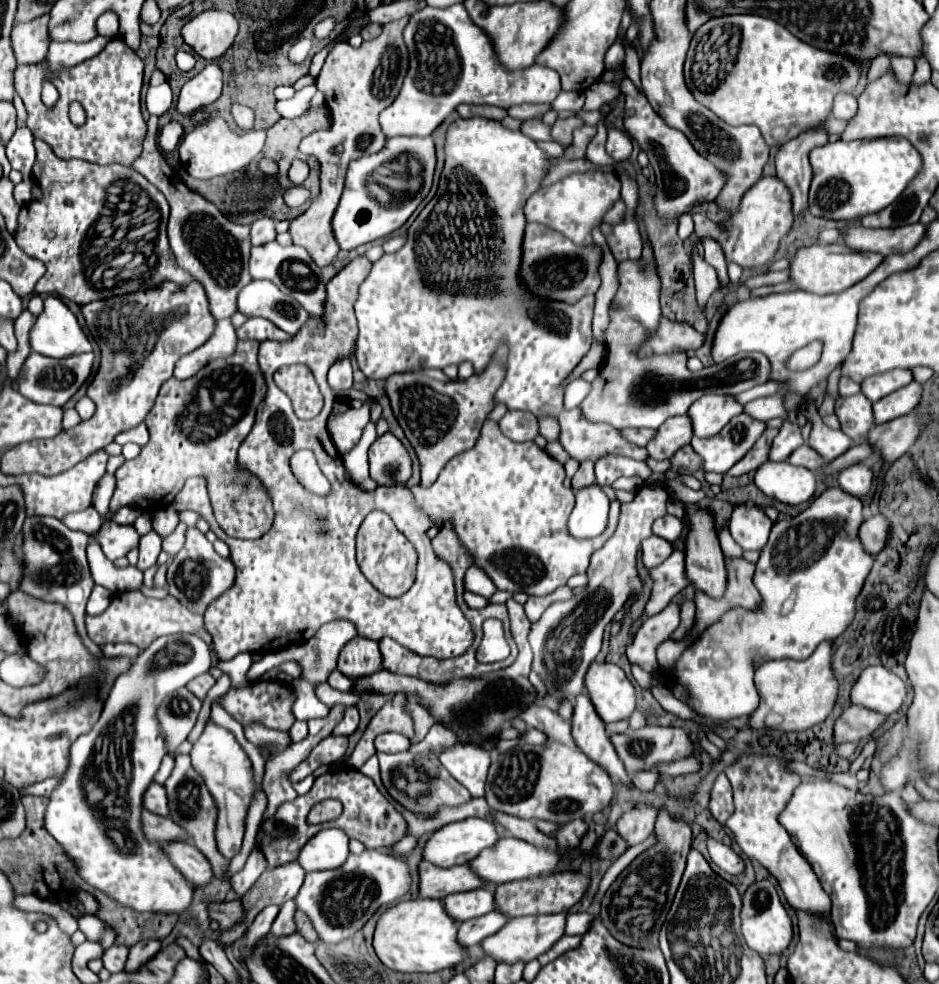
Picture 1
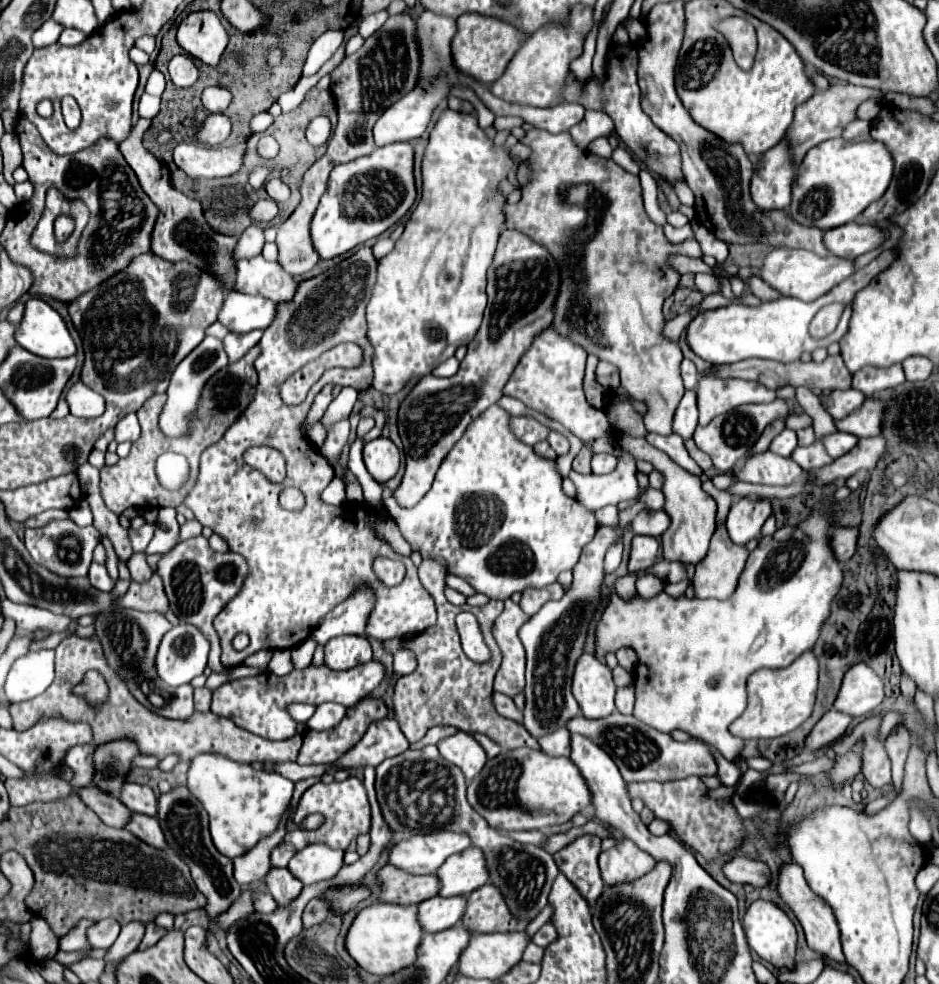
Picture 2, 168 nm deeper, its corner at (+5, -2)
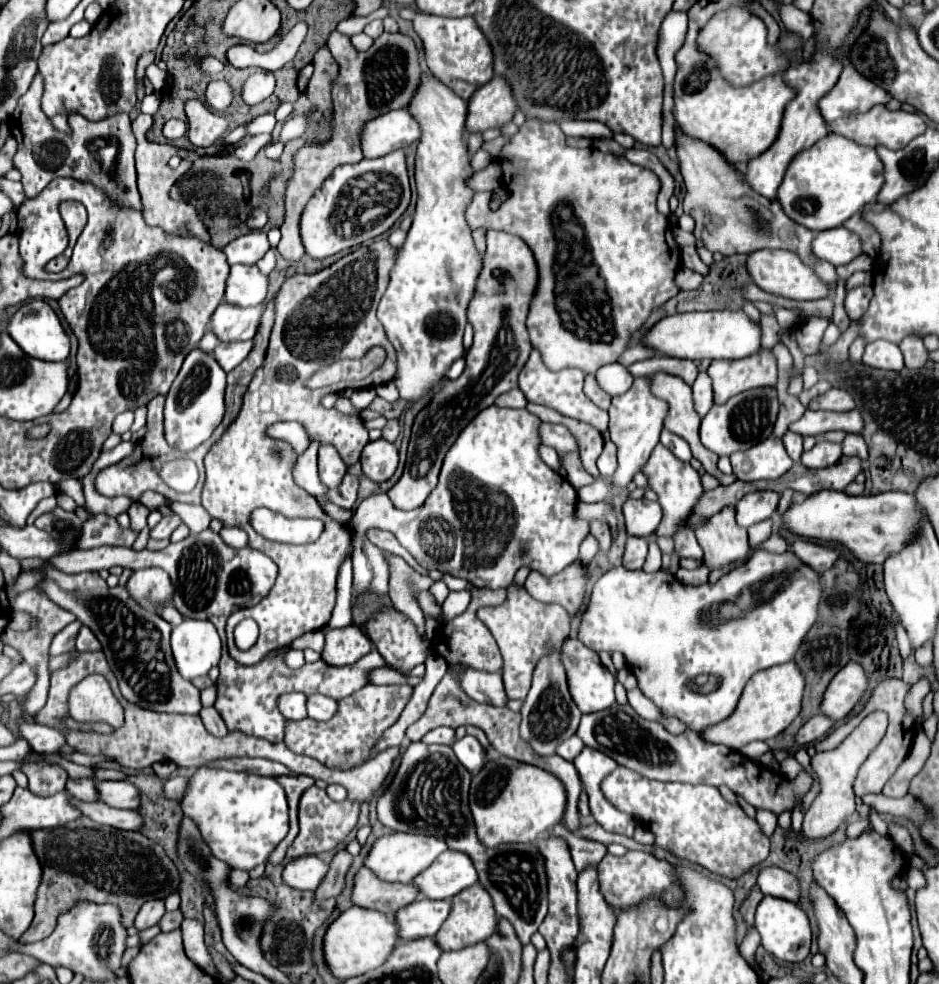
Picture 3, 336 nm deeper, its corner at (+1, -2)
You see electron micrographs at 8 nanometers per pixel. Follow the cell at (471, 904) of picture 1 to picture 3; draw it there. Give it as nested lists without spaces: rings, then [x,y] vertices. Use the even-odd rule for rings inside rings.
[[[416,899],[402,907],[394,921],[398,923],[400,941],[434,937],[440,925],[446,921],[450,913],[450,901],[432,901],[432,899]]]

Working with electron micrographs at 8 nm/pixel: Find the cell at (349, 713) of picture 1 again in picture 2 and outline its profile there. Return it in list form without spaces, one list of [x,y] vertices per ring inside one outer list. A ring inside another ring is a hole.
[[[322,703],[316,707],[316,713],[308,719],[308,727],[314,731],[328,731],[330,727],[336,727],[346,715],[346,707],[338,703]]]

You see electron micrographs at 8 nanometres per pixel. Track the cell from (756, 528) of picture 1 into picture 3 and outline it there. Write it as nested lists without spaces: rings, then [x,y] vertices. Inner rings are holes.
[[[754,491],[744,495],[736,503],[736,521],[740,527],[756,525],[774,515],[778,507],[778,493],[774,491]]]

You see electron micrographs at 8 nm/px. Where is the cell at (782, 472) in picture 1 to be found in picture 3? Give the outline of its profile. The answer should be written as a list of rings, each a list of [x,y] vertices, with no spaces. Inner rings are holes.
[[[768,437],[762,443],[746,451],[736,451],[730,455],[734,475],[740,481],[756,481],[756,479],[778,479],[782,477],[794,463],[786,455],[780,437]]]

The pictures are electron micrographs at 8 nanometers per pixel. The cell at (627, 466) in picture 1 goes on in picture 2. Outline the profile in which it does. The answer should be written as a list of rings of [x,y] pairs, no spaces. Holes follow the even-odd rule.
[[[598,453],[592,457],[592,473],[596,473],[596,475],[606,475],[606,473],[614,471],[616,465],[618,465],[618,461],[614,455]]]

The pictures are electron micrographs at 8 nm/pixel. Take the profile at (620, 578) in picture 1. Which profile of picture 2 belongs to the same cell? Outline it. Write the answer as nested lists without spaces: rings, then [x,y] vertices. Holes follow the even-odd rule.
[[[636,501],[628,509],[618,513],[618,525],[602,525],[596,531],[596,537],[584,547],[580,561],[574,567],[572,589],[564,593],[560,601],[548,601],[542,609],[522,625],[520,641],[526,649],[526,709],[524,709],[524,727],[534,735],[542,737],[558,727],[564,727],[568,719],[578,713],[578,703],[572,695],[572,675],[576,661],[584,653],[588,627],[594,619],[594,613],[604,607],[602,601],[602,581],[604,581],[604,555],[606,551],[624,537],[624,529],[630,527],[634,517],[644,511],[646,505]]]

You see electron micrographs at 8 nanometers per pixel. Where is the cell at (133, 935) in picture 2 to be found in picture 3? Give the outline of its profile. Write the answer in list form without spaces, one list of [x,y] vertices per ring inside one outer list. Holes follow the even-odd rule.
[[[150,899],[150,903],[144,903],[144,905],[142,905],[140,913],[136,915],[136,923],[134,923],[134,925],[142,931],[142,929],[146,929],[146,927],[156,925],[156,923],[162,919],[164,913],[166,913],[166,909],[164,909],[164,899]]]

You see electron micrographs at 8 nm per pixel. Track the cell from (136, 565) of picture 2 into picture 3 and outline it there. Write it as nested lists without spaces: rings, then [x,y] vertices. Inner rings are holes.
[[[158,567],[134,571],[128,579],[126,589],[130,591],[130,597],[146,609],[162,607],[172,601],[174,595],[174,585],[170,583],[170,577]]]

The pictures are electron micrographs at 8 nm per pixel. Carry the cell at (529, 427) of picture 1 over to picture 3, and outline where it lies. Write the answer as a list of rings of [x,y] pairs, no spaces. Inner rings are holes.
[[[542,423],[540,427],[540,437],[542,443],[548,447],[554,447],[558,451],[558,457],[568,455],[570,451],[578,451],[578,443],[574,435],[564,425],[554,425],[554,423]]]

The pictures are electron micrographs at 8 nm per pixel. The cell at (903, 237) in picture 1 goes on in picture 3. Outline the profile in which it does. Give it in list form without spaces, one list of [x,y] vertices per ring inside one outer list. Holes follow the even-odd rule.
[[[844,227],[822,231],[814,237],[812,251],[818,259],[824,259],[832,265],[844,265],[856,259],[862,253],[858,235],[850,233]]]

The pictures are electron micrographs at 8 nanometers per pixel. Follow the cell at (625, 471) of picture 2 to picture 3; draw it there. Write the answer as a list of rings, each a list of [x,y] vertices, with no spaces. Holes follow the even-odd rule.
[[[636,377],[632,387],[618,397],[612,397],[610,405],[610,437],[618,445],[618,469],[610,477],[612,481],[612,491],[626,491],[626,485],[632,481],[634,473],[642,469],[642,465],[648,461],[652,449],[658,443],[660,431],[664,427],[668,403],[664,399],[658,399],[650,391],[650,377]]]

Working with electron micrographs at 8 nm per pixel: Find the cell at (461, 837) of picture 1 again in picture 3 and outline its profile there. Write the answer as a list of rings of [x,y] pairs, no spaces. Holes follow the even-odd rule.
[[[390,833],[390,835],[382,835],[374,841],[374,845],[364,861],[364,867],[374,871],[374,875],[378,875],[378,879],[382,879],[386,883],[410,883],[418,873],[422,873],[446,849],[448,849],[446,843],[436,837]]]

